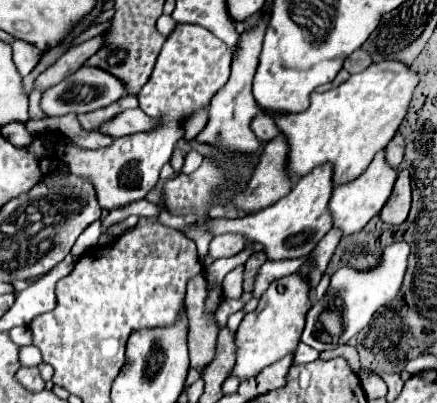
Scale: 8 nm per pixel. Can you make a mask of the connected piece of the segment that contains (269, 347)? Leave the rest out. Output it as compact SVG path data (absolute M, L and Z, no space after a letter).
M300 274L284 276L268 286L258 302L258 308L246 314L236 330L236 364L230 376L246 380L262 372L268 364L274 364L282 356L294 352L304 330L306 312L312 306L308 300L308 290L308 278Z

